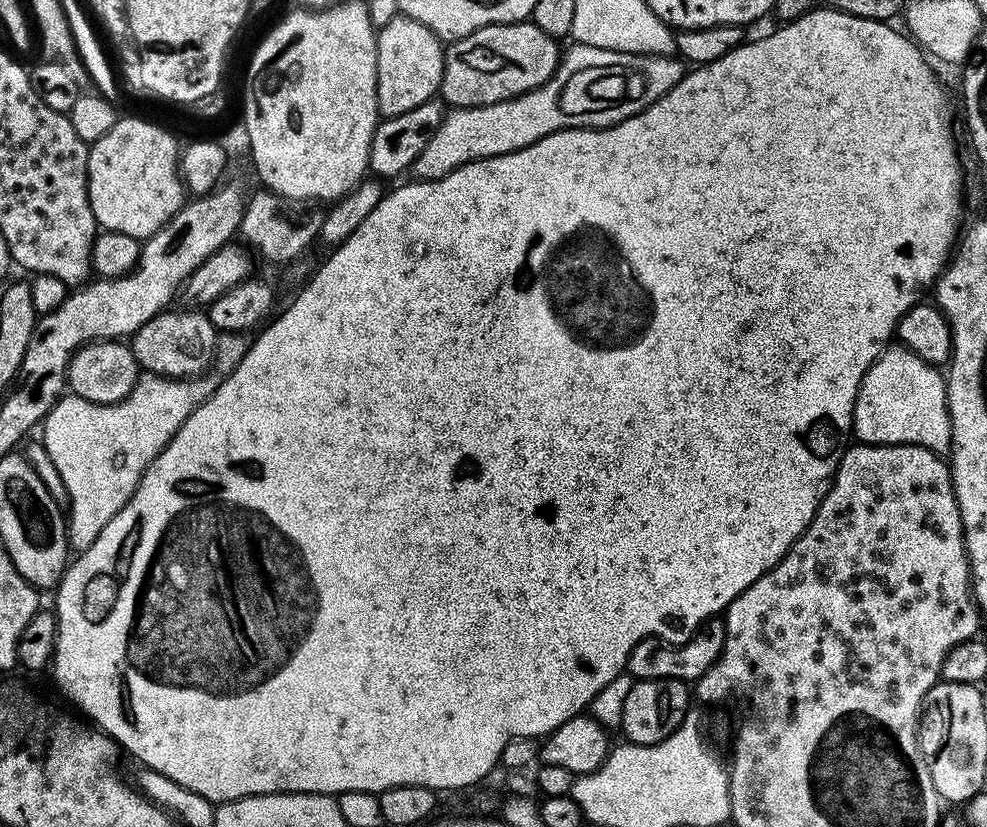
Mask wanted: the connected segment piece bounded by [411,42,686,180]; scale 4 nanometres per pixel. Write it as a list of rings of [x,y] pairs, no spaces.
[[[577,42],[572,46],[561,55],[559,66],[542,86],[485,108],[452,108],[426,150],[412,163],[411,171],[421,180],[437,180],[463,164],[522,150],[564,128],[609,128],[649,108],[686,71],[675,55],[639,56]]]

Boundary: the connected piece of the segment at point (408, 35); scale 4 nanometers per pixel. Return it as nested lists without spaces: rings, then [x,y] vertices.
[[[397,15],[379,29],[376,37],[376,101],[381,117],[406,114],[440,91],[446,48],[422,22]]]

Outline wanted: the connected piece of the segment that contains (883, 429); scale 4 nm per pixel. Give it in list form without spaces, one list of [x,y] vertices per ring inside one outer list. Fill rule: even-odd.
[[[888,346],[866,370],[856,394],[856,405],[852,415],[852,432],[862,444],[917,444],[931,452],[944,454],[952,443],[950,414],[946,402],[945,377],[939,367],[927,364],[918,354],[903,346]]]

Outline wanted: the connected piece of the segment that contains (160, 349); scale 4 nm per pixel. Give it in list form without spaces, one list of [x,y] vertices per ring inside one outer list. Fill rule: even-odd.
[[[165,310],[150,318],[150,322],[143,324],[130,338],[136,363],[145,373],[153,376],[167,376],[170,380],[199,378],[213,367],[218,331],[203,311],[172,311]]]

